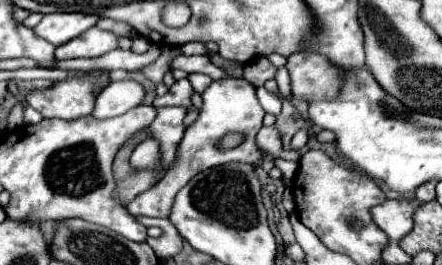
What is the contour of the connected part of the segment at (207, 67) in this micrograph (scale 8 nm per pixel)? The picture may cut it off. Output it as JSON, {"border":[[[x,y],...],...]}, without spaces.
{"border":[[[181,54],[181,56],[177,56],[177,58],[173,60],[171,68],[175,68],[175,66],[183,66],[183,68],[179,68],[179,70],[185,70],[187,74],[193,74],[193,72],[207,74],[207,76],[211,76],[213,80],[229,78],[229,74],[223,72],[221,68],[217,68],[217,66],[209,60],[209,56],[183,56],[183,54]]]}

